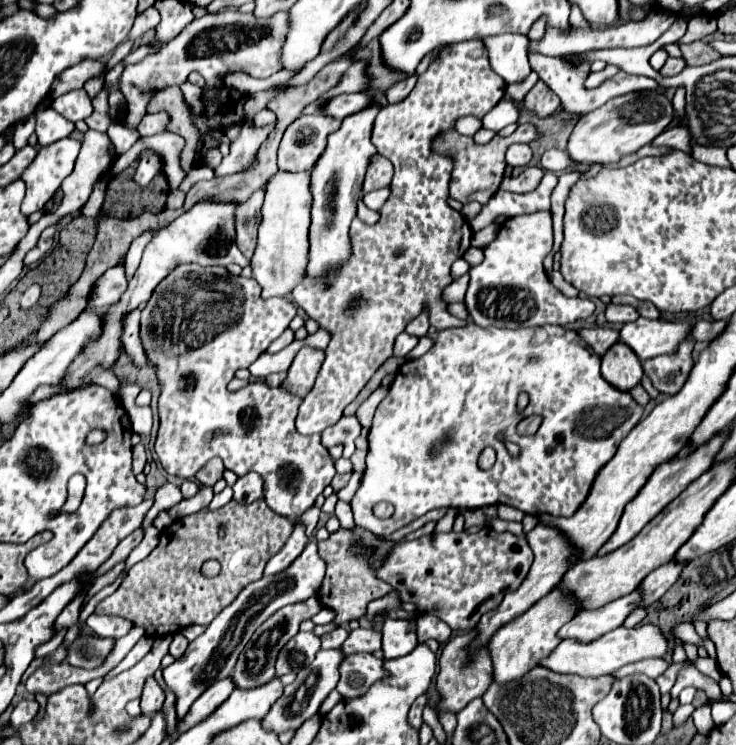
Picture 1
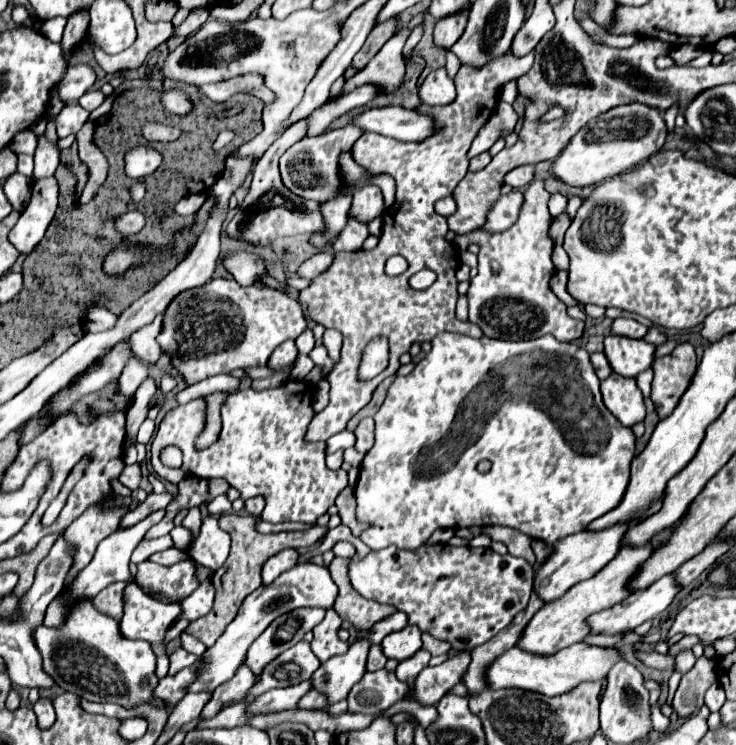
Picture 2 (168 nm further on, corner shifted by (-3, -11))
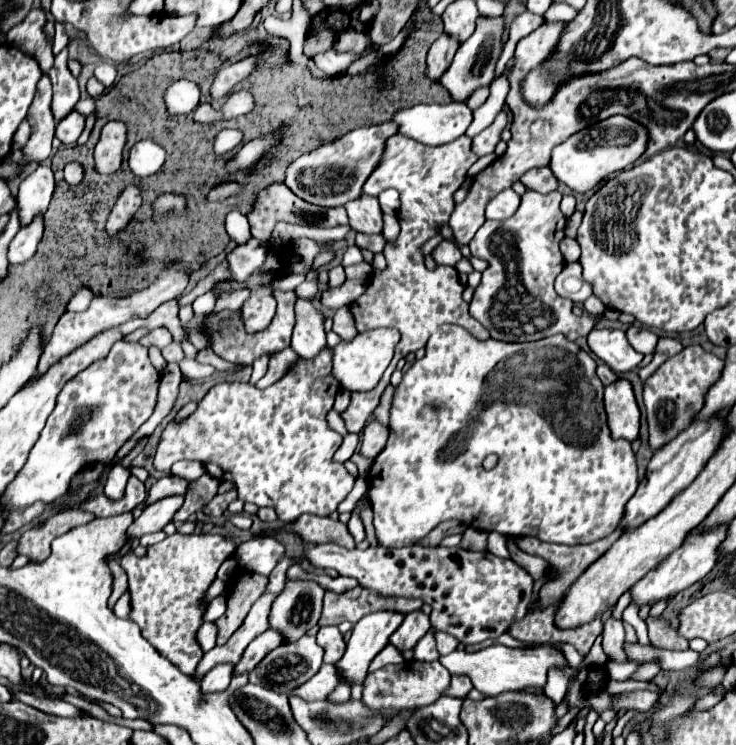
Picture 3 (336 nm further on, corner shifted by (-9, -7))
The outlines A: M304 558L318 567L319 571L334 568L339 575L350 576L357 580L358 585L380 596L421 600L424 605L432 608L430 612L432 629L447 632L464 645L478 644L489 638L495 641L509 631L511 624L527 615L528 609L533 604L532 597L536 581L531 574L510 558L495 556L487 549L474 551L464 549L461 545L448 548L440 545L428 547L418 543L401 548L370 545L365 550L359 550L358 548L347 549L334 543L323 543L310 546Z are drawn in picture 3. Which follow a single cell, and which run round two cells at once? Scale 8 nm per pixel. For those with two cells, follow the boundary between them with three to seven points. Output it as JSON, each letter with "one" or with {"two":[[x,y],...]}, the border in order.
{"A":"one"}

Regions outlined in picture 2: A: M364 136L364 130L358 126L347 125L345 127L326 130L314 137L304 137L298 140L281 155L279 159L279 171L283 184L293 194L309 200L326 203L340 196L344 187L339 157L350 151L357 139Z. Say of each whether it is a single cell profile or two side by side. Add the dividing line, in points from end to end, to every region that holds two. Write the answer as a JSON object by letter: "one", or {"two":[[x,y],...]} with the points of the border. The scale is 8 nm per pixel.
{"A":"one"}

